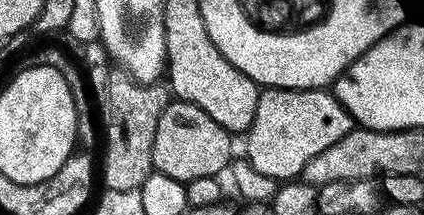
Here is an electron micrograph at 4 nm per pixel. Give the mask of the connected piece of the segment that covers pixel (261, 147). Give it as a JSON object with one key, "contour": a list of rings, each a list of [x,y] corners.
{"contour":[[[265,88],[258,99],[258,107],[254,111],[254,123],[248,128],[248,152],[246,158],[254,169],[262,175],[273,177],[276,182],[283,183],[300,177],[302,167],[314,159],[314,155],[322,155],[326,147],[338,143],[342,135],[354,128],[352,116],[340,102],[335,92],[323,89],[274,89]]]}

